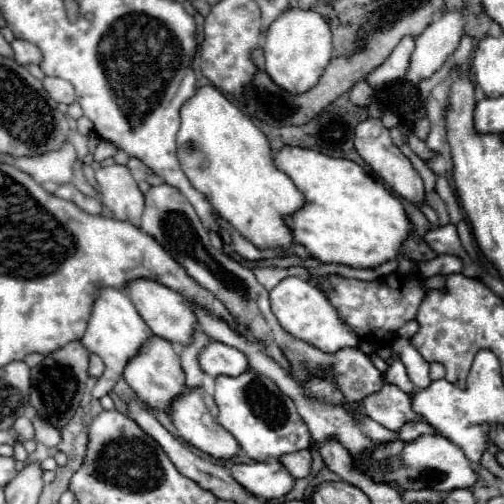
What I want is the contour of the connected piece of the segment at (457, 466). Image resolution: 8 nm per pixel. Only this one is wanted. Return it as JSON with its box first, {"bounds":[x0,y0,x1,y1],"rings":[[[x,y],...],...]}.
{"bounds":[355,435,479,491],"rings":[[[423,435],[411,443],[387,443],[373,451],[369,457],[355,459],[355,467],[369,473],[375,481],[395,483],[401,489],[437,489],[437,491],[453,491],[453,489],[469,489],[477,483],[479,475],[471,467],[467,455],[453,441],[443,435]]]}

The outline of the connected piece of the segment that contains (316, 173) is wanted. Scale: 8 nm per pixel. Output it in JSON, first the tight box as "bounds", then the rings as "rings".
{"bounds":[275,147,411,269],"rings":[[[301,147],[281,149],[275,155],[275,165],[285,171],[293,179],[295,187],[305,195],[303,209],[289,219],[289,225],[293,229],[293,239],[303,245],[313,257],[323,263],[339,263],[355,269],[375,269],[401,255],[401,247],[411,233],[403,203],[383,183],[375,181],[369,173],[365,173],[363,167],[349,159],[335,159],[313,149]]]}

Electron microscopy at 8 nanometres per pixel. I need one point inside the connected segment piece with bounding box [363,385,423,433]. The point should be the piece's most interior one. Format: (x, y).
(391, 407)

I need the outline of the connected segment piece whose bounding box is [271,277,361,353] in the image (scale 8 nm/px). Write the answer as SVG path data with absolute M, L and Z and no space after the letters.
M285 277L271 289L271 309L287 333L325 353L357 347L361 341L357 335L353 335L353 329L337 315L337 309L329 303L329 297L319 287L301 277Z

